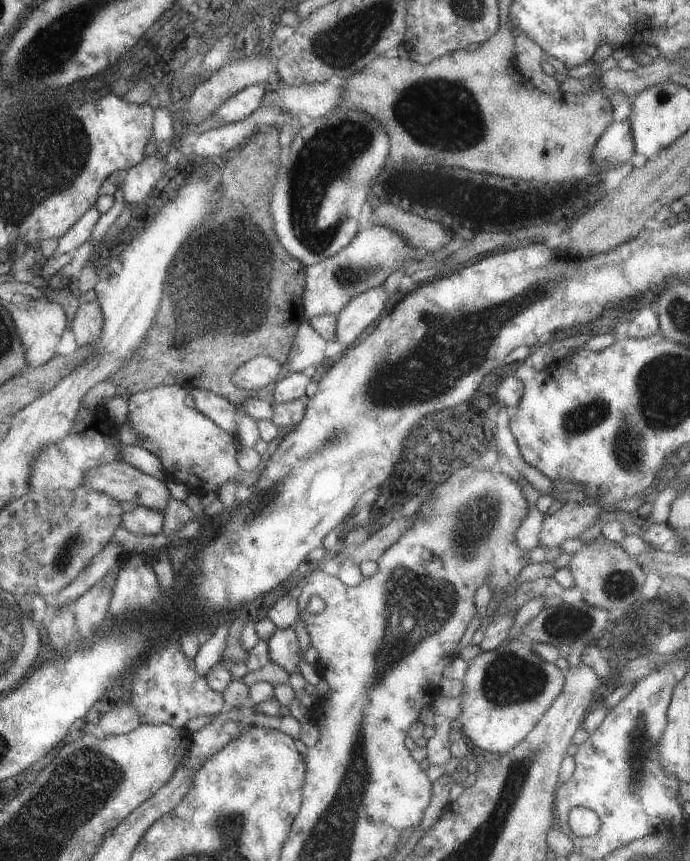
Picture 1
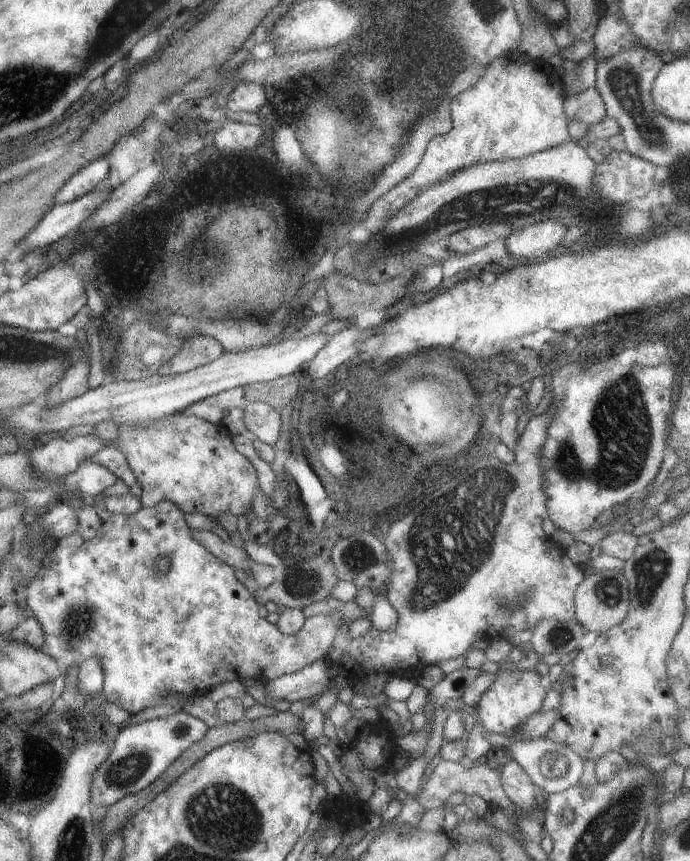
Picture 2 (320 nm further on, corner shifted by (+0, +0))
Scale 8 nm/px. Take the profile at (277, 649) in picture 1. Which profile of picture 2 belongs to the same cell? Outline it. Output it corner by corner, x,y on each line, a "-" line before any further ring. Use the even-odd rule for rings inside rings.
79,495
66,496
63,501
76,512
77,526
71,534
62,536
57,540
57,544
50,550
46,558
46,567
43,567
42,571
36,577
33,577
32,581
28,582
24,590
24,606
27,607
29,616
39,623
43,633
43,640
38,649
47,656
54,658
54,660
61,660
65,668
69,668
71,665
78,666
86,658
96,657
103,673
101,699
120,706
130,715
144,708
160,704
168,694
175,694
183,699
186,697
193,698
205,694
205,692
222,682
242,678
258,678
265,682
265,680
273,677
297,672
304,666
311,664
315,659
323,657
331,646
337,627
348,622
343,621
338,612
327,613
326,615
311,615
304,618
305,622
295,634
289,636
283,634
276,625
259,616
257,613
259,604
257,604
252,594
235,579
233,569
228,564
215,558
192,537
192,530
183,519
182,510
171,501
159,501
150,507
140,506
130,515
111,514
99,506
88,506
81,501
-
159,557
165,557
168,562
167,568
163,572
157,572
154,569
154,562

